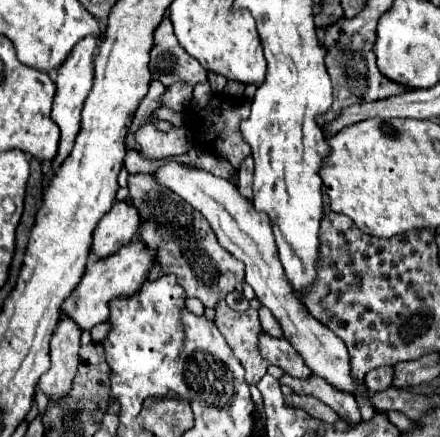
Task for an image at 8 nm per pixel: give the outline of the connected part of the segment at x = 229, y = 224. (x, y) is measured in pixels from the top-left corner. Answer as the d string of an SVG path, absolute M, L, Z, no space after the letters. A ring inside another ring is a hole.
M166 162L160 164L152 172L152 176L160 186L170 188L190 206L194 206L216 232L220 246L246 264L246 282L254 288L256 298L274 314L274 318L284 330L286 340L302 356L304 364L316 376L328 380L340 390L354 394L358 382L350 378L350 358L346 354L344 342L332 330L328 330L324 324L312 318L308 310L304 310L304 306L300 306L300 302L292 298L292 286L284 282L284 270L280 266L280 258L276 258L276 242L272 238L268 216L264 212L258 212L252 206L252 202L236 190L232 182L218 178L206 170L194 170L178 162Z

